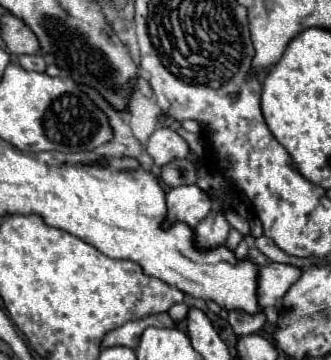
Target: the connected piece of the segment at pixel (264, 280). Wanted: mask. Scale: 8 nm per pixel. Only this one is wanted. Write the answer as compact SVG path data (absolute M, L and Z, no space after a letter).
M271 262L267 266L259 268L259 304L267 316L267 322L271 326L277 326L279 322L279 300L285 296L287 288L299 280L301 276L301 268L293 266L293 264L279 264L279 262Z

